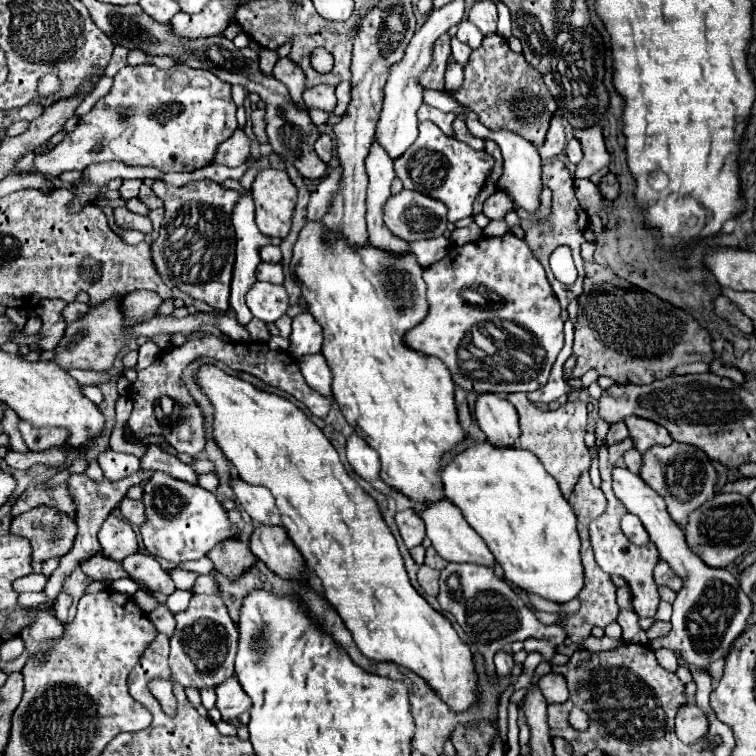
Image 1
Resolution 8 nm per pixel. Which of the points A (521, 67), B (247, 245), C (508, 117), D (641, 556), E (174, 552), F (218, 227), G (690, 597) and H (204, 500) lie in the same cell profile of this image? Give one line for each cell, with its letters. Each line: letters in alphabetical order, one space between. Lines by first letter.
A C
B
D
E H
F
G

